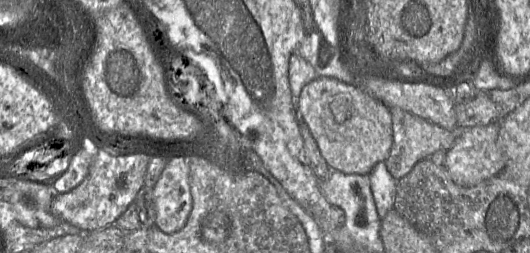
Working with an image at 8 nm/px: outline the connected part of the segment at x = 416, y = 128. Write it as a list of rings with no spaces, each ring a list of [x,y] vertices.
[[[390,107],[389,110],[392,119],[393,143],[385,163],[396,180],[404,177],[416,163],[429,158],[437,150],[449,150],[458,136],[458,131],[450,131],[399,107]]]

